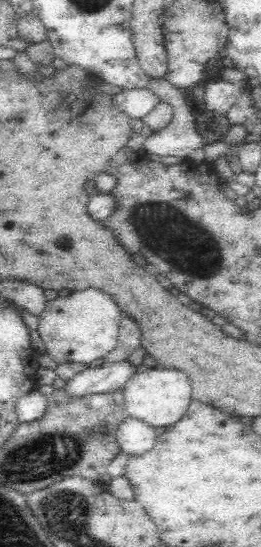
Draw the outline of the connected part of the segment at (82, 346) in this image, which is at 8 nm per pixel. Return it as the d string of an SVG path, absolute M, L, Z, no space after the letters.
M85 288L84 290L61 292L56 298L46 303L44 312L39 314L40 326L37 332L46 346L46 353L54 359L57 364L67 362L80 362L90 364L99 358L104 359L107 354L114 350L119 338L119 324L123 311L118 306L114 297L104 294L96 288Z

